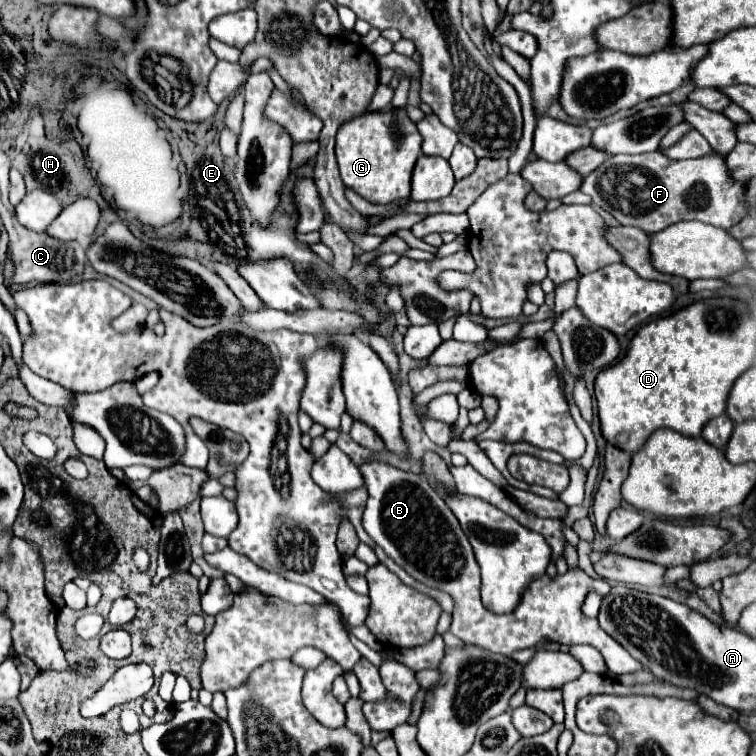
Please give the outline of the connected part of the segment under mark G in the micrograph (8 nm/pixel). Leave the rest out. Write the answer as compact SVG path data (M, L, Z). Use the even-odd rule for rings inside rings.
M405 109L385 113L365 113L347 121L337 133L337 163L345 187L359 193L369 203L387 205L411 195L411 173L421 149L421 137Z

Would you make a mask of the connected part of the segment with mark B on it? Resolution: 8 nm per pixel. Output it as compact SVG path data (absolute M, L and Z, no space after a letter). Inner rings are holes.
M385 463L361 465L361 473L369 491L367 507L363 513L365 531L411 577L429 587L443 589L453 597L455 611L451 633L461 641L501 655L533 647L541 641L559 645L587 643L603 655L605 665L611 673L619 675L643 669L641 663L633 659L615 639L611 639L595 619L587 619L581 611L581 605L589 591L595 591L599 595L609 593L611 585L607 581L591 579L579 567L567 569L565 575L557 575L555 579L551 579L549 575L541 575L531 581L513 613L491 613L483 607L479 597L481 577L473 549L459 521L453 517L451 509L445 507L445 501L435 493L435 489L421 475L399 471Z

